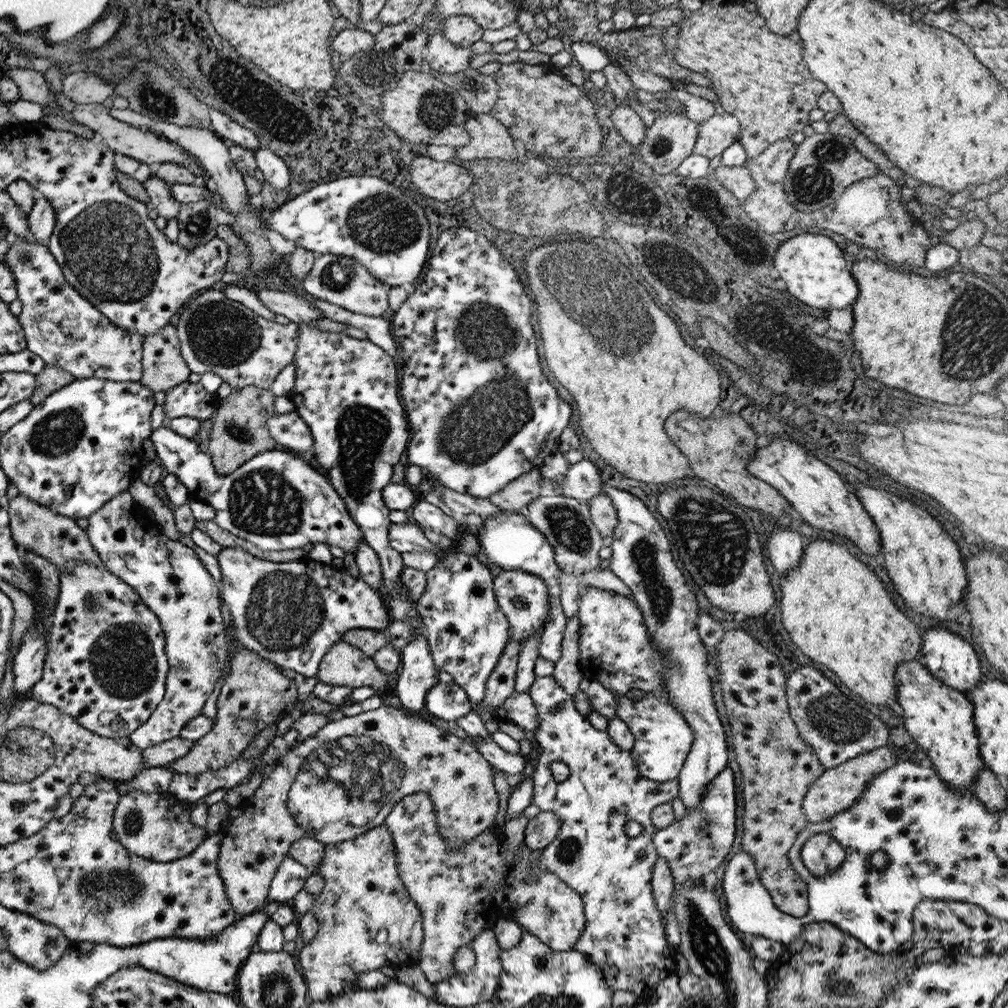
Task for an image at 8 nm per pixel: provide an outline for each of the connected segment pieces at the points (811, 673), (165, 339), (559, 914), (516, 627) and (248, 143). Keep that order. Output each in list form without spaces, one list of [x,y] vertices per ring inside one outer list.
[[[801,666],[794,669],[785,684],[789,716],[796,724],[799,736],[812,748],[824,770],[885,746],[889,738],[885,724],[857,702],[845,697],[835,683],[825,678],[816,667]]]
[[[172,325],[161,327],[155,334],[142,338],[142,375],[138,380],[147,386],[152,393],[163,392],[169,388],[187,385],[187,376],[190,373],[180,353],[180,342],[176,335],[176,328]]]
[[[422,792],[408,794],[407,796],[401,798],[401,800],[398,800],[392,806],[392,809],[385,817],[383,823],[392,836],[393,848],[395,851],[395,866],[398,877],[401,879],[401,882],[406,888],[408,895],[416,904],[416,907],[419,909],[421,915],[423,936],[419,958],[415,965],[417,965],[417,967],[423,971],[423,974],[425,974],[427,980],[431,984],[436,983],[437,981],[445,980],[447,977],[455,974],[452,965],[453,953],[455,953],[459,947],[469,945],[471,939],[478,936],[480,932],[491,928],[492,921],[497,920],[498,918],[508,918],[513,923],[517,923],[522,931],[528,932],[534,937],[537,937],[543,944],[546,944],[555,952],[563,952],[572,949],[575,941],[583,932],[585,921],[580,896],[573,889],[570,889],[569,886],[567,886],[563,881],[560,881],[559,878],[556,877],[556,874],[550,873],[549,871],[541,871],[536,875],[530,875],[530,872],[532,872],[531,865],[533,865],[533,863],[539,859],[541,851],[529,850],[525,845],[523,845],[523,842],[521,842],[521,845],[516,846],[516,851],[510,855],[508,853],[507,841],[504,839],[504,834],[502,833],[503,826],[501,826],[501,832],[497,833],[493,832],[493,828],[490,827],[482,830],[472,841],[465,843],[458,851],[449,850],[446,847],[446,842],[444,841],[442,834],[438,831],[433,803],[431,802],[429,796]]]
[[[505,570],[499,572],[492,579],[492,590],[499,610],[508,620],[508,640],[515,640],[519,644],[518,649],[521,650],[525,640],[531,638],[533,634],[543,632],[544,624],[548,621],[549,597],[547,597],[547,586],[537,576],[517,570]]]
[[[208,108],[208,114],[210,119],[209,128],[226,143],[242,146],[249,152],[255,152],[263,145],[261,142],[257,142],[257,138],[249,130],[245,130],[243,126],[233,122],[227,115],[221,114],[219,110]]]

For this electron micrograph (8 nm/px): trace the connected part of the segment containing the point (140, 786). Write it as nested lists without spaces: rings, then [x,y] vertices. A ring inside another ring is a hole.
[[[166,766],[145,768],[128,781],[117,782],[116,789],[118,796],[126,792],[126,790],[140,790],[141,792],[163,794],[174,774],[175,772],[172,772]]]

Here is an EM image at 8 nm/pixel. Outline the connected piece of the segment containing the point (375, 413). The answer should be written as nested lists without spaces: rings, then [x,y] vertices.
[[[296,324],[297,346],[292,358],[295,367],[294,385],[289,394],[294,412],[310,430],[313,452],[310,461],[325,475],[335,492],[345,503],[345,508],[362,532],[365,542],[374,550],[380,563],[380,576],[387,596],[387,609],[393,621],[419,619],[415,603],[403,589],[399,574],[404,566],[401,556],[388,543],[389,509],[382,499],[381,489],[391,481],[391,470],[397,462],[404,461],[403,453],[408,442],[408,422],[399,395],[399,368],[393,357],[367,339],[355,339],[340,332],[327,332]]]

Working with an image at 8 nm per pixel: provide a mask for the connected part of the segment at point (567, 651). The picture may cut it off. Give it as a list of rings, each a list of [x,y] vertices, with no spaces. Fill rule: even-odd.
[[[575,614],[564,624],[560,650],[561,656],[554,663],[552,677],[567,694],[573,695],[577,690],[580,690],[579,683],[583,679],[583,673],[580,670],[578,660],[578,617]]]

